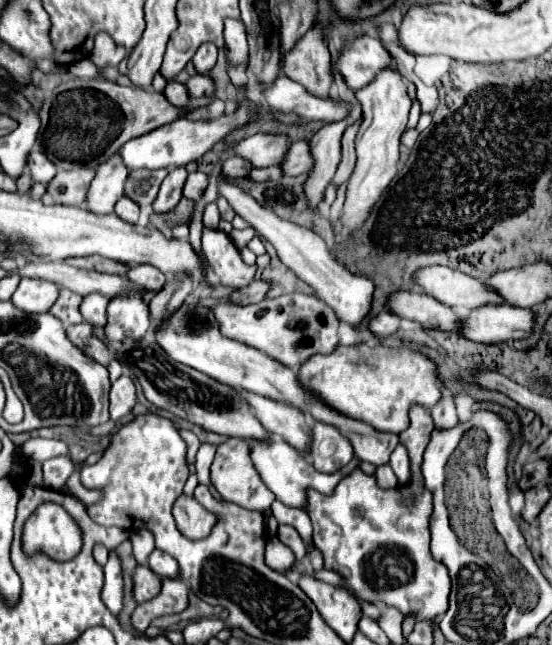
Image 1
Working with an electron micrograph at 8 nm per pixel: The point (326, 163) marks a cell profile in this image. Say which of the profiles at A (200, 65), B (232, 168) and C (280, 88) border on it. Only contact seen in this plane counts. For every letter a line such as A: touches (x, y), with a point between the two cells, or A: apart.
A: apart
B: apart
C: touches (337, 120)

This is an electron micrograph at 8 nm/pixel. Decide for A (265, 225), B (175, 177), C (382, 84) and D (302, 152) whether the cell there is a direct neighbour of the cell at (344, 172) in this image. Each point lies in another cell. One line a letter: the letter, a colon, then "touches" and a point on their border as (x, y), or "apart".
A: apart
B: apart
C: touches (355, 148)
D: apart

